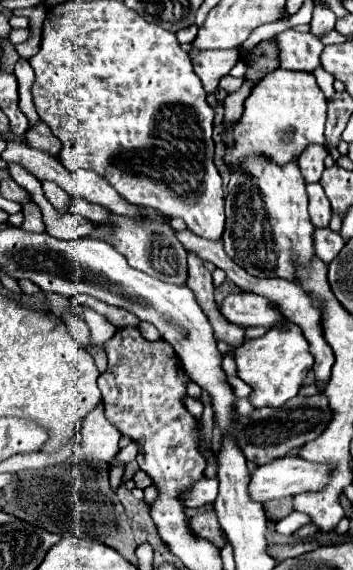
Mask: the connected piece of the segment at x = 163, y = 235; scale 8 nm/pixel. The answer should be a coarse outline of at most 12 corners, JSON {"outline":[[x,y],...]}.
{"outline":[[111,215],[93,231],[131,267],[187,283],[187,253],[165,223]]}

